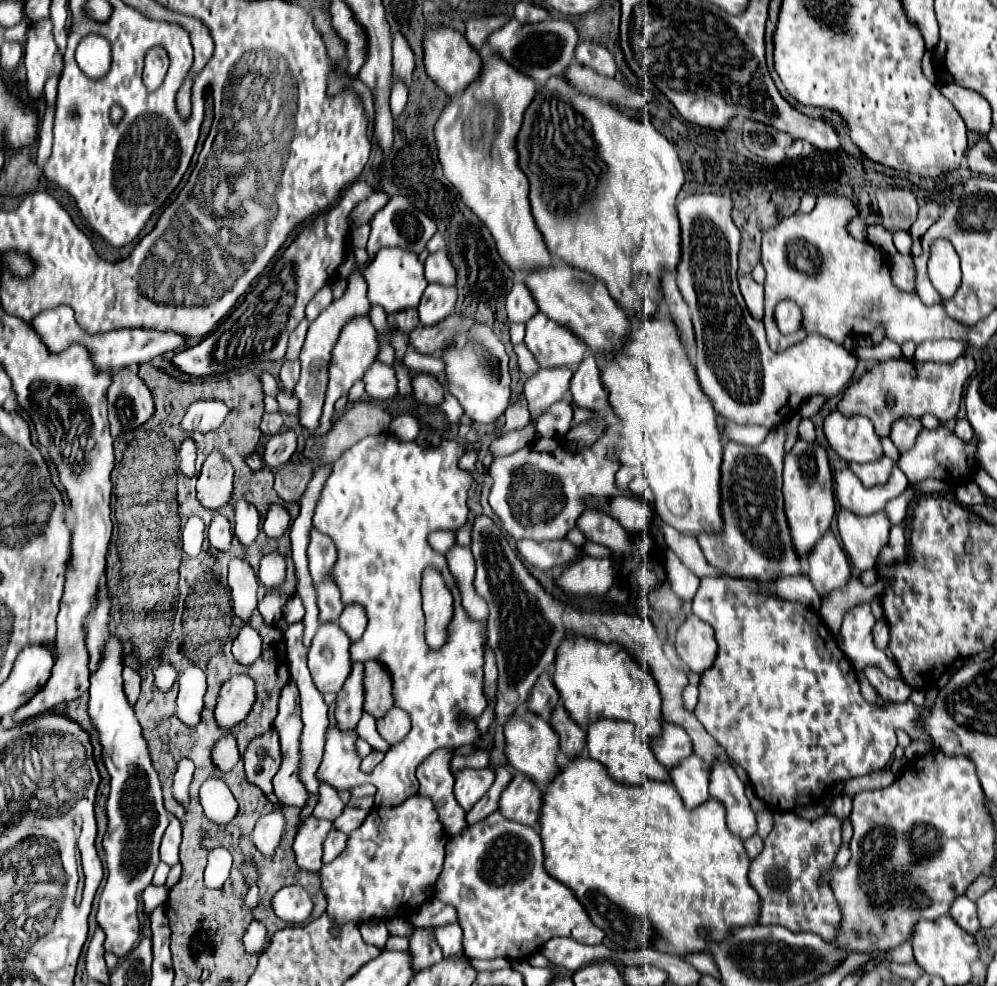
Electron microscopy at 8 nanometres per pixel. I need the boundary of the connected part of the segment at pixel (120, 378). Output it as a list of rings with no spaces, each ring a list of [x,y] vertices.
[[[126,367],[118,371],[108,389],[108,421],[112,437],[140,427],[152,413],[154,401],[150,389],[138,377],[136,369]]]

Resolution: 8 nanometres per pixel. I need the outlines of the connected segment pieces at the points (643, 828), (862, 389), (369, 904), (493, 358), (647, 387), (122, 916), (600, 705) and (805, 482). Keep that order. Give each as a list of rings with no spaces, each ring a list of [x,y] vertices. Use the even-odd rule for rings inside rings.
[[[580,757],[580,761],[568,761],[566,767],[562,767],[560,775],[556,775],[556,779],[552,781],[550,787],[544,789],[544,805],[542,805],[542,819],[540,819],[540,835],[542,835],[542,843],[544,843],[544,867],[546,871],[558,879],[560,883],[564,883],[566,887],[570,887],[576,895],[576,899],[584,905],[588,917],[592,919],[592,923],[596,927],[600,927],[606,937],[610,941],[616,941],[618,947],[626,949],[626,951],[636,951],[636,949],[656,949],[662,953],[670,953],[676,957],[688,955],[688,953],[698,953],[698,951],[706,951],[710,947],[710,941],[724,941],[726,937],[730,937],[732,929],[736,927],[744,927],[744,925],[756,925],[758,917],[760,917],[760,895],[756,893],[756,889],[750,885],[748,881],[748,867],[750,867],[750,859],[746,855],[744,843],[742,839],[734,837],[726,825],[726,809],[724,805],[720,805],[720,801],[710,799],[704,805],[700,805],[698,809],[688,811],[682,805],[682,799],[678,795],[678,791],[674,789],[672,783],[662,783],[662,781],[650,781],[648,785],[638,785],[638,787],[624,787],[616,781],[612,781],[606,773],[606,769],[590,759],[590,757]],[[640,919],[650,921],[650,925],[638,925]],[[706,929],[708,939],[704,939],[698,931]]]
[[[963,354],[954,363],[930,363],[930,361],[912,361],[912,359],[892,359],[884,363],[876,363],[870,371],[866,371],[856,383],[852,383],[840,403],[838,409],[842,413],[860,413],[866,415],[880,437],[888,435],[892,421],[896,417],[916,417],[920,419],[924,413],[932,413],[942,423],[956,417],[959,411],[960,399],[963,398],[964,388],[976,369],[976,362],[969,354]],[[886,397],[894,397],[894,405],[888,405]]]
[[[414,795],[396,807],[372,809],[366,821],[350,833],[348,849],[320,871],[328,913],[338,923],[352,921],[356,925],[368,919],[412,915],[434,895],[446,841],[448,835],[428,797]]]
[[[476,323],[468,333],[468,343],[444,349],[442,359],[446,363],[448,391],[460,401],[466,415],[482,425],[496,423],[510,401],[510,369],[504,345],[492,329],[484,323]]]
[[[658,307],[654,319],[646,315],[632,317],[640,319],[640,329],[628,335],[624,357],[616,365],[598,357],[602,379],[610,393],[610,405],[622,421],[622,439],[640,463],[656,497],[656,509],[662,521],[686,535],[716,535],[724,529],[720,513],[722,443],[716,413],[710,399],[700,391],[696,371],[688,361],[684,345],[680,345],[676,325],[672,325],[668,311]]]
[[[118,637],[108,639],[100,669],[90,677],[88,715],[90,723],[98,731],[102,761],[110,773],[110,797],[106,805],[108,829],[102,841],[108,879],[100,897],[98,923],[106,933],[106,951],[124,957],[140,939],[138,895],[150,885],[154,869],[160,863],[160,839],[170,823],[172,813],[168,813],[164,807],[162,787],[158,771],[154,769],[150,759],[148,743],[122,691],[122,643],[118,641]]]
[[[568,637],[568,641],[560,645],[560,657],[556,657],[554,687],[568,715],[582,727],[598,719],[618,719],[634,723],[650,741],[662,735],[662,697],[654,677],[640,663],[632,661],[628,653],[620,653],[616,645]]]
[[[798,439],[794,449],[784,455],[784,511],[792,535],[792,547],[796,555],[806,557],[816,541],[830,529],[836,505],[832,493],[832,473],[826,449],[818,443],[806,443]]]

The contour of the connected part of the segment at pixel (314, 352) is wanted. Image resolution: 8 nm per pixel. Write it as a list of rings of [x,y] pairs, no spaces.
[[[352,271],[348,277],[348,285],[346,291],[340,299],[334,299],[310,325],[308,329],[308,337],[304,343],[304,349],[300,353],[300,363],[302,363],[302,375],[300,381],[294,389],[294,395],[300,399],[302,403],[302,413],[300,413],[300,423],[310,429],[316,431],[320,413],[322,413],[322,405],[326,399],[326,387],[328,387],[328,365],[332,359],[332,349],[336,345],[336,339],[340,335],[340,331],[344,329],[344,325],[354,319],[354,317],[366,317],[370,313],[370,301],[366,297],[366,281],[358,271]]]

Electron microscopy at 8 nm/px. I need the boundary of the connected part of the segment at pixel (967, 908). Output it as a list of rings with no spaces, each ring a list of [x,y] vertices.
[[[966,895],[958,897],[950,909],[950,917],[968,933],[976,933],[980,929],[978,917],[976,917],[976,903],[972,903]]]

